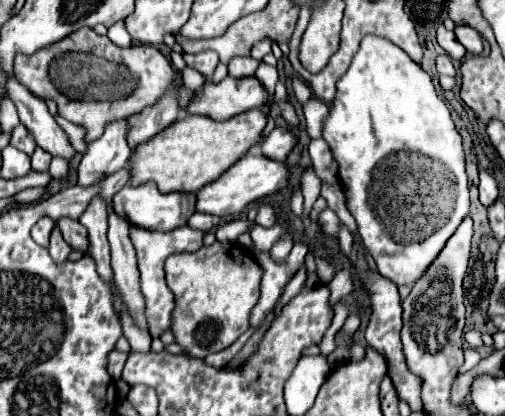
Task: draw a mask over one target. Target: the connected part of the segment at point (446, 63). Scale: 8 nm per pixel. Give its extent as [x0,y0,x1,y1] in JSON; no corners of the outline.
[436,54,456,76]

